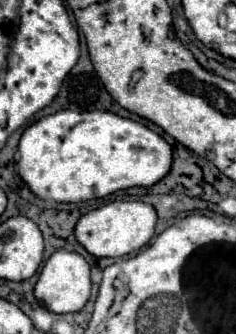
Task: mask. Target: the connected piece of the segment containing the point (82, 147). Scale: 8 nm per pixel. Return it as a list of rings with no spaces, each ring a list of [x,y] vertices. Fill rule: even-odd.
[[[58,111],[30,125],[18,143],[18,173],[40,199],[78,203],[130,187],[152,187],[172,169],[172,147],[138,121],[110,111]]]

